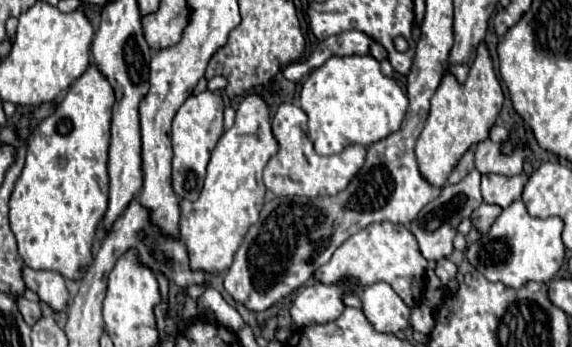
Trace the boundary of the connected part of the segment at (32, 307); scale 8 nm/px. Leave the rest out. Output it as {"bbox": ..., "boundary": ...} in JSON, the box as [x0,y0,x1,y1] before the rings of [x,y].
{"bbox":[16,296,40,326],"boundary":[[[18,296],[18,298],[16,298],[16,306],[18,306],[20,314],[24,316],[26,324],[32,326],[32,324],[40,318],[40,304],[38,304],[38,302],[30,302],[30,300],[26,300],[24,296]]]}

